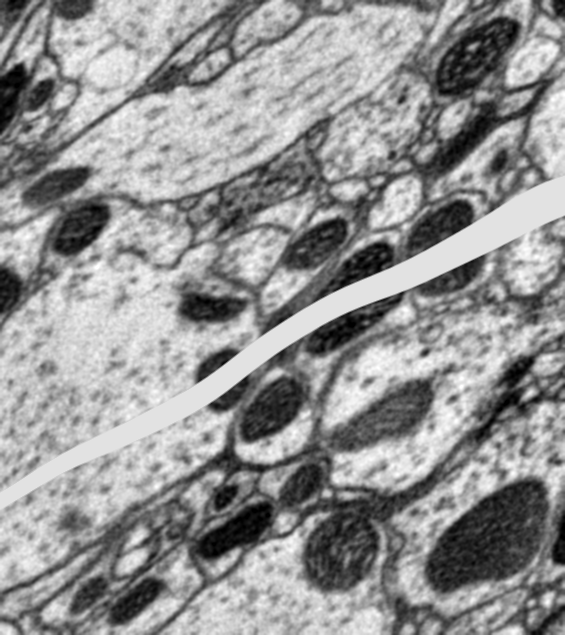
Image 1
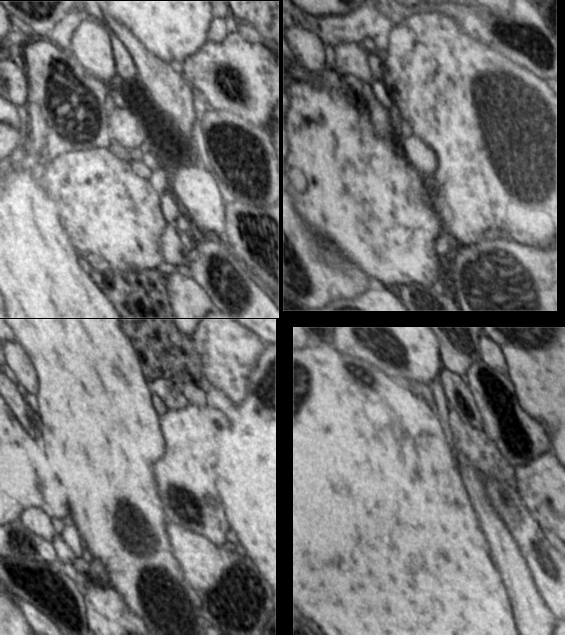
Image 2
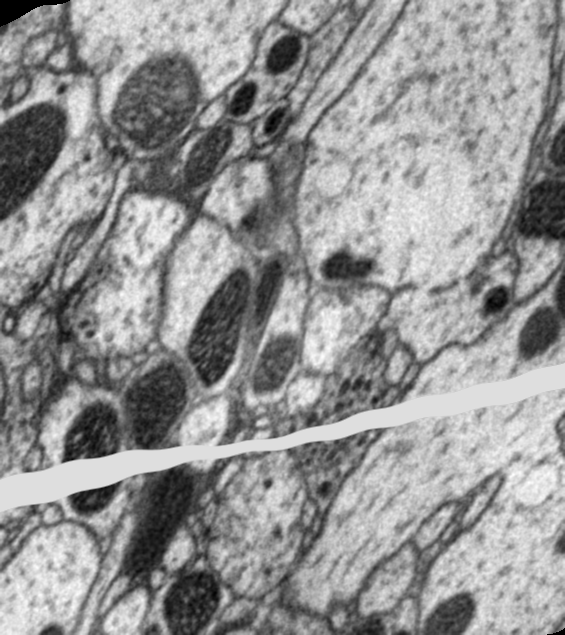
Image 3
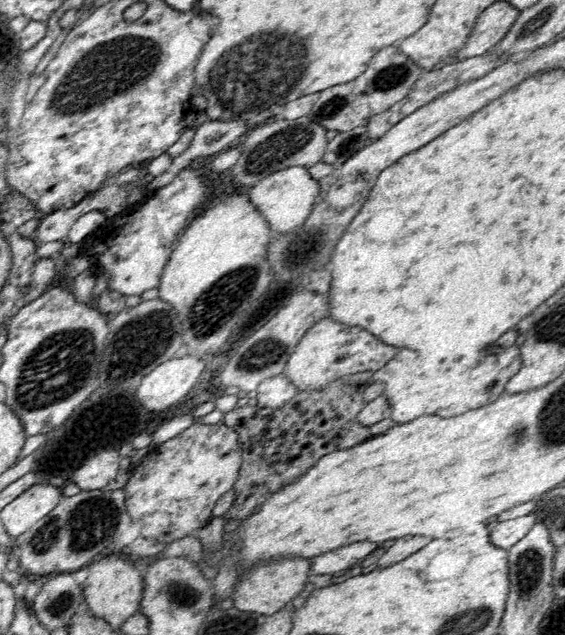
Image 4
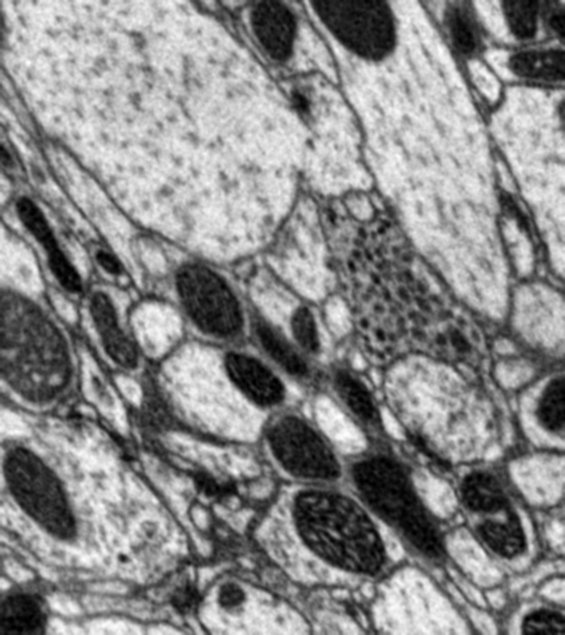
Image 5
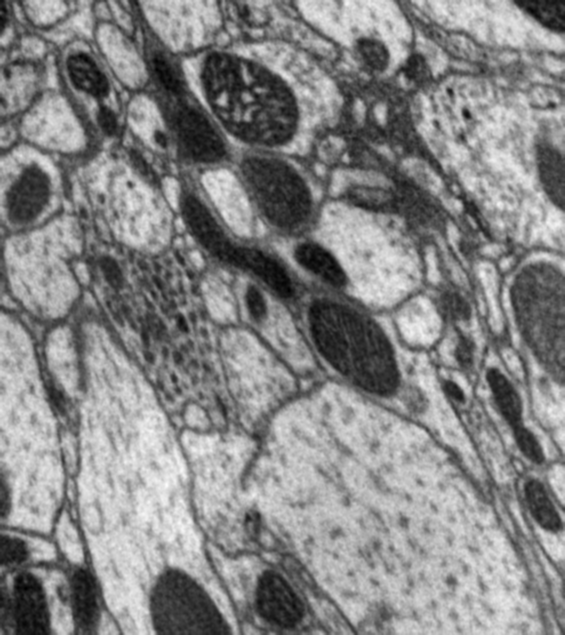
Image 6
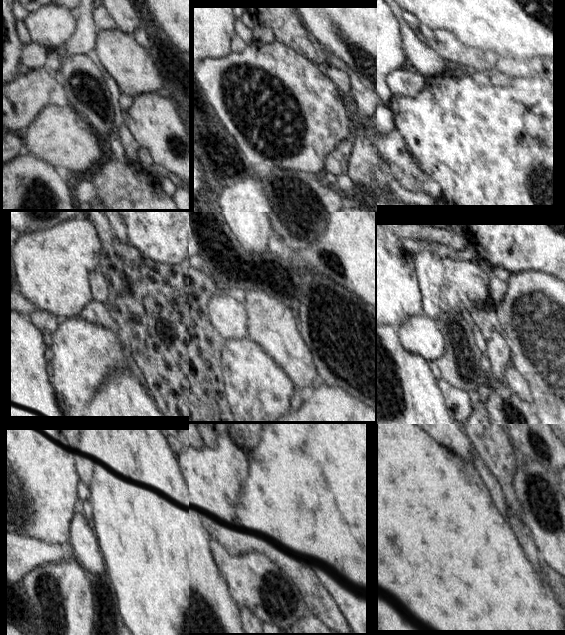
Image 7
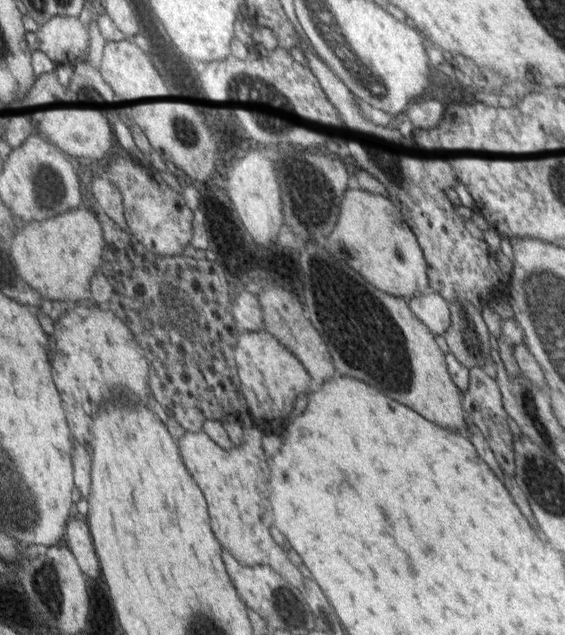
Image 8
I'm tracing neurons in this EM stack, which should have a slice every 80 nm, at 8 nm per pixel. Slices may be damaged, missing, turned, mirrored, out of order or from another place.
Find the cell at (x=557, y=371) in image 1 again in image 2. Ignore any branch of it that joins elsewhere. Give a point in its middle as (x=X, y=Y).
(x=350, y=59)

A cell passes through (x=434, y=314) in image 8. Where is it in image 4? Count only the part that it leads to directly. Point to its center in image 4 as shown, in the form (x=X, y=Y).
(x=286, y=197)

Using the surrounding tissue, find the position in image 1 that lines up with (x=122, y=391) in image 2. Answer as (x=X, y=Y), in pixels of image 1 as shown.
(x=197, y=170)

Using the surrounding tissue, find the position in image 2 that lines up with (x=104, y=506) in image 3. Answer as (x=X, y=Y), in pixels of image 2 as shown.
(x=205, y=81)

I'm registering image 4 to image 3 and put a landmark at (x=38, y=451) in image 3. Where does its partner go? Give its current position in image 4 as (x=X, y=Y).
(x=2, y=360)

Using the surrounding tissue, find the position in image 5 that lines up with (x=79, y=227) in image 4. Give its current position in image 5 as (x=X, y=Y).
(x=204, y=522)

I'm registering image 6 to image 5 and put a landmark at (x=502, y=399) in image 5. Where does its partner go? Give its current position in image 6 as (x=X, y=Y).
(x=71, y=206)

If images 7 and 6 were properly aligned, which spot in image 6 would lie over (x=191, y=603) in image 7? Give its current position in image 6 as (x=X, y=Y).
(x=193, y=604)

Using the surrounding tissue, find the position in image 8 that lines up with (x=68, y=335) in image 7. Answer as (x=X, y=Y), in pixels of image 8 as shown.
(x=62, y=325)

